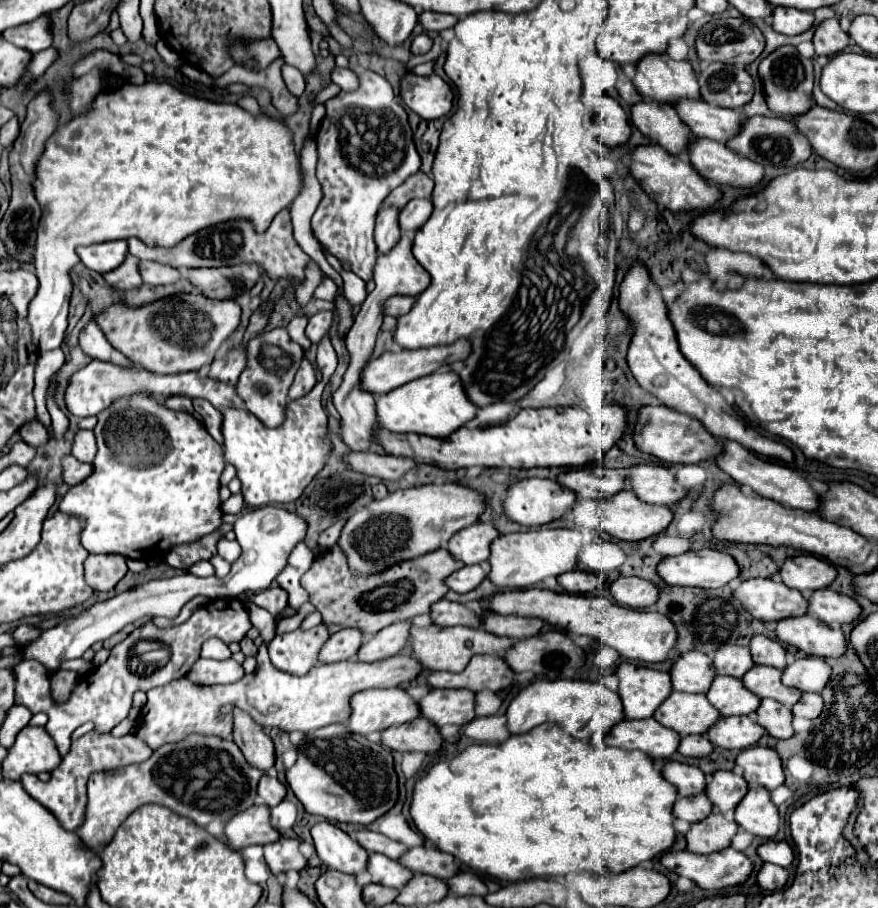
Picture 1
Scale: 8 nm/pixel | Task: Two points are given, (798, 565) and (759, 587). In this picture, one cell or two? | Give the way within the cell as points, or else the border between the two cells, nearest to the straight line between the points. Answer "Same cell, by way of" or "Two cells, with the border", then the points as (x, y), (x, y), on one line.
Two cells, with the border (779, 580), (782, 580), (787, 586), (789, 586), (789, 588), (799, 590), (799, 592), (802, 592), (804, 595), (807, 596)

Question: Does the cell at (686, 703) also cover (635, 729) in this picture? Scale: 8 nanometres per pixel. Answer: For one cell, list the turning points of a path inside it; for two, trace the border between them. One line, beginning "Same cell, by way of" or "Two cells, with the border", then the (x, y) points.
Two cells, with the border (653, 717), (659, 721), (659, 724), (671, 728), (671, 730), (674, 730), (682, 737)

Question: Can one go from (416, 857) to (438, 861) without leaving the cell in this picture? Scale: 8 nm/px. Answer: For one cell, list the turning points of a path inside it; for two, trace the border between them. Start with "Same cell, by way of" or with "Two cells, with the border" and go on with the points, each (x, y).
Same cell, by way of (427, 856)

